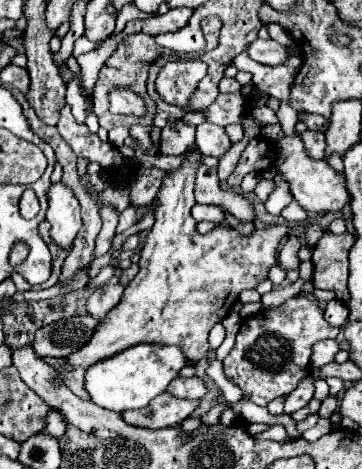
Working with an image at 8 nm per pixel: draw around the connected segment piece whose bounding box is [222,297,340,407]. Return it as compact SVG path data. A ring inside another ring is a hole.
M292 297L280 307L260 311L242 321L236 335L236 345L222 361L226 377L242 389L242 395L260 407L266 407L276 397L288 395L298 381L310 375L312 345L320 339L336 339L338 327L324 321L318 301L308 297Z

